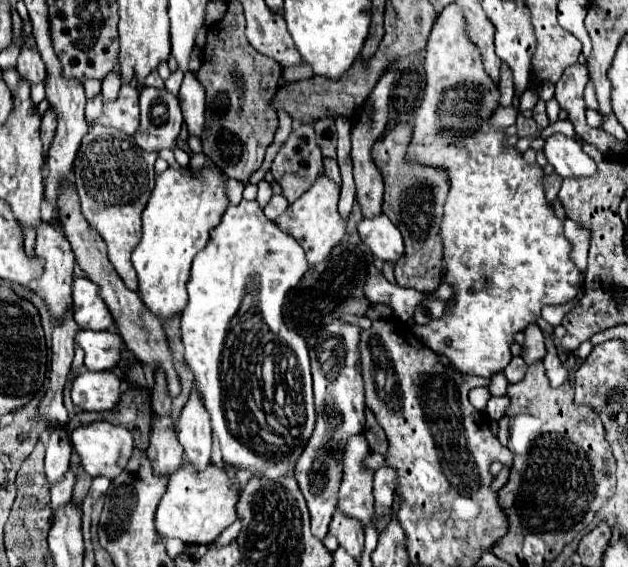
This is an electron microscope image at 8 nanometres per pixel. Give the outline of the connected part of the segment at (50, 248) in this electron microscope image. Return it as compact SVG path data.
M41 222L37 226L37 246L35 254L45 260L45 272L39 278L39 290L45 292L45 304L53 310L53 316L59 320L61 314L71 304L71 284L73 284L73 266L75 266L75 254L69 246L67 236L63 234L63 228L59 222Z

